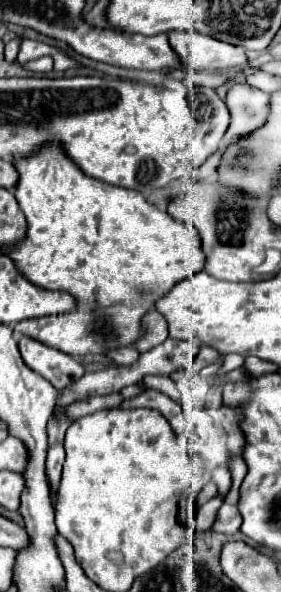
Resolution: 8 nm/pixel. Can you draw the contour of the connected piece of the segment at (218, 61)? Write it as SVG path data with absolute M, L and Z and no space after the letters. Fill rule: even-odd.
M170 32L170 46L192 72L230 70L246 64L246 54L240 46L220 42L198 32Z

